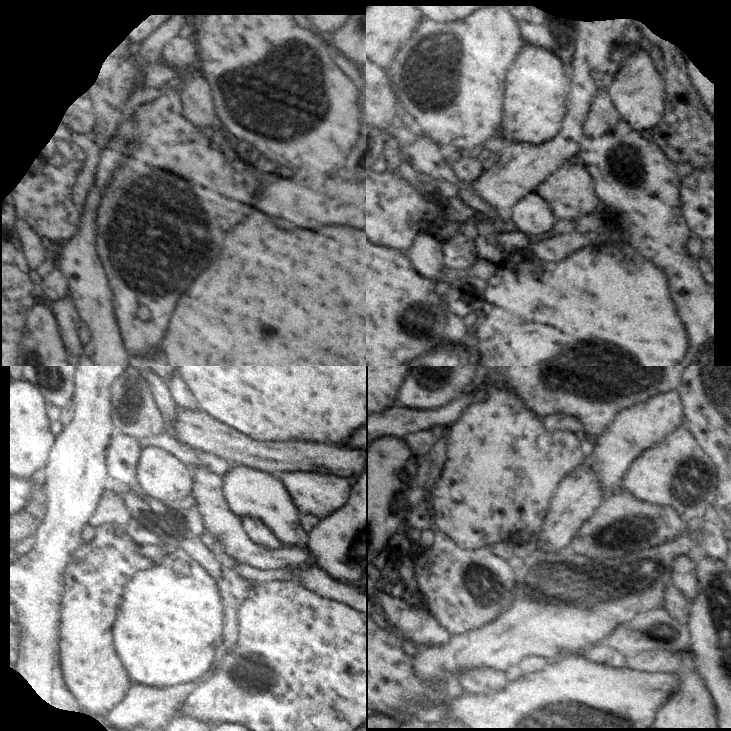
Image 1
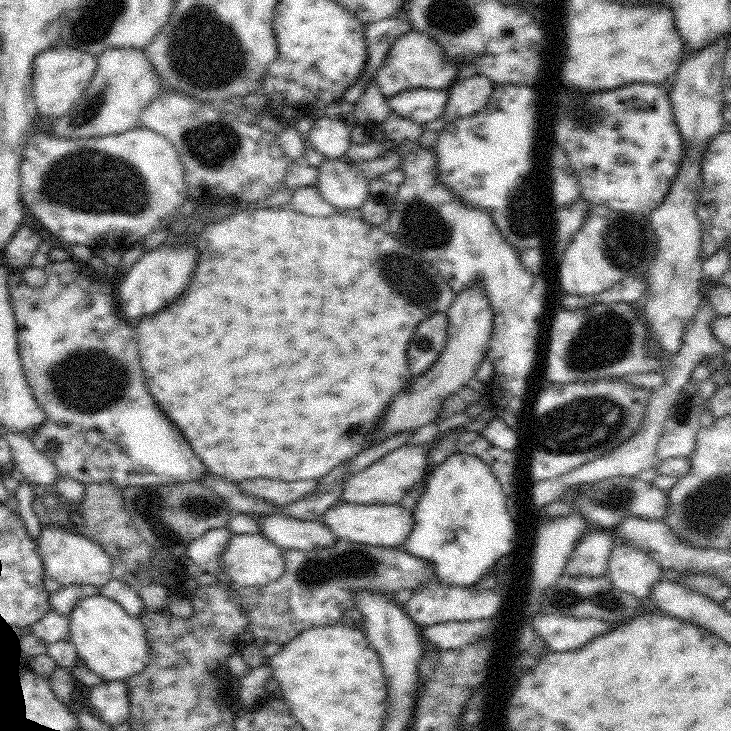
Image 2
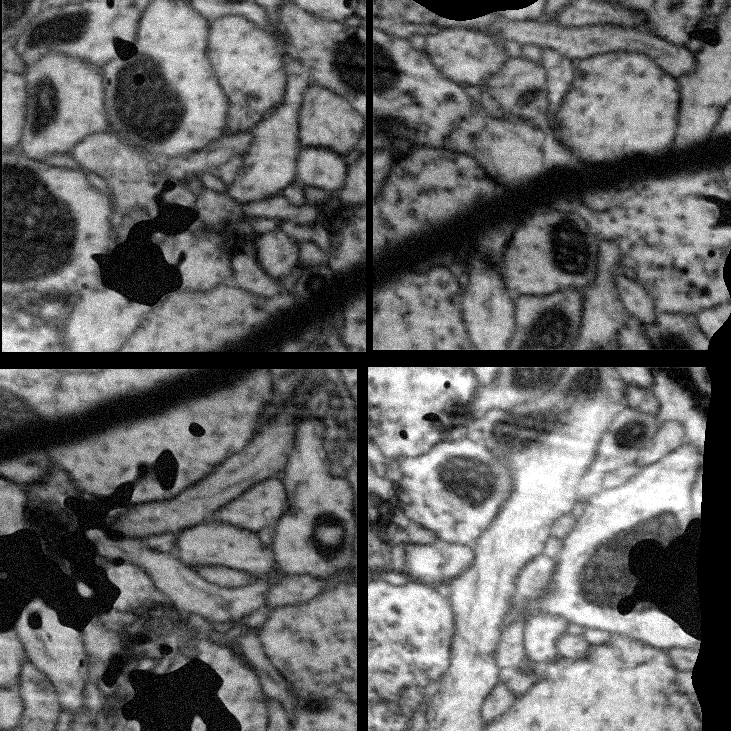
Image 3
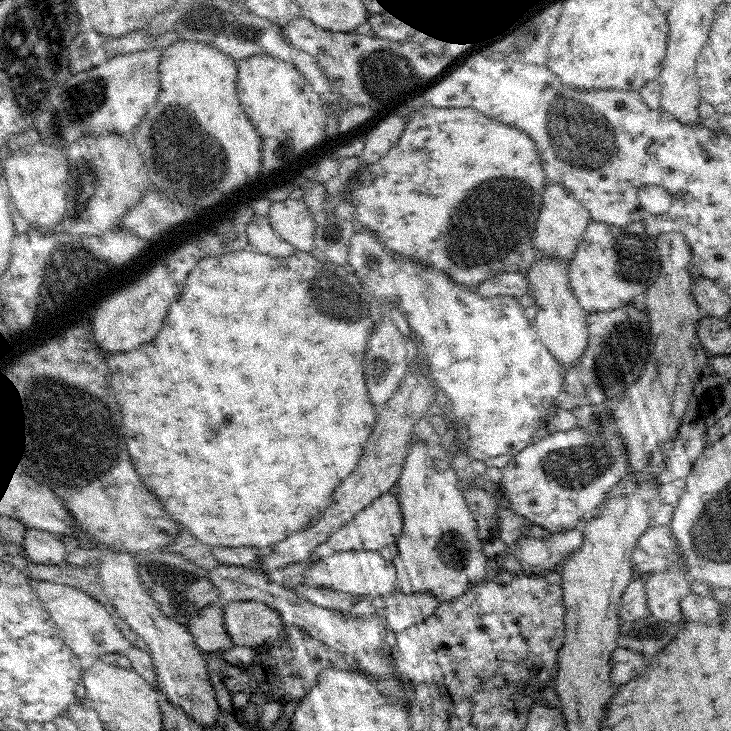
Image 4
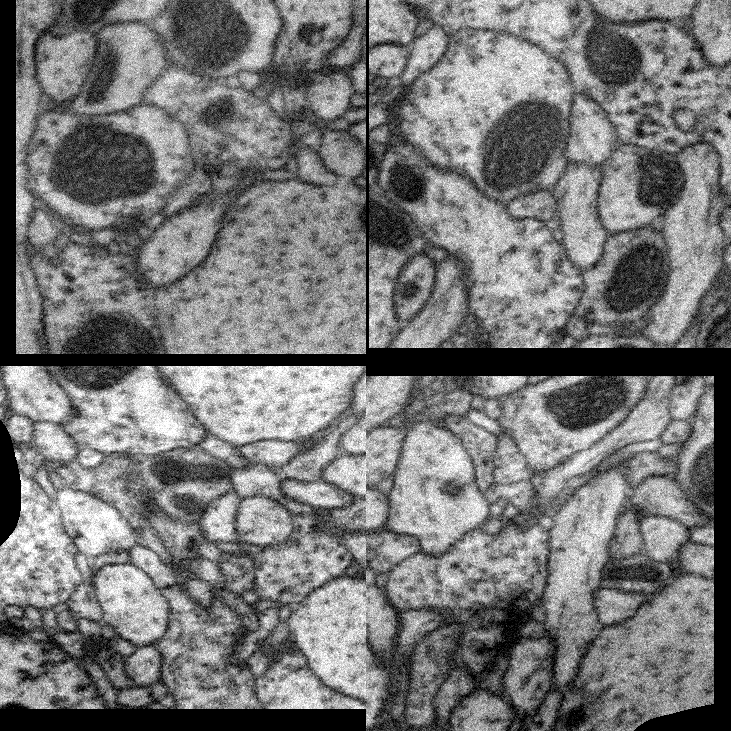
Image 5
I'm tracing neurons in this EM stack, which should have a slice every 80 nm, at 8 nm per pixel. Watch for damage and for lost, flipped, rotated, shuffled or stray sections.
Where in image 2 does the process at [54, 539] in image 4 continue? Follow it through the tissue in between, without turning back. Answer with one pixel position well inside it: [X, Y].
[37, 469]

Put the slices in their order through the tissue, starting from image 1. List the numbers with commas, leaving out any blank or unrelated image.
1, 3, 4, 5, 2

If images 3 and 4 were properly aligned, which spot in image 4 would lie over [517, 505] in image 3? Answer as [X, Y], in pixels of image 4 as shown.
[617, 485]

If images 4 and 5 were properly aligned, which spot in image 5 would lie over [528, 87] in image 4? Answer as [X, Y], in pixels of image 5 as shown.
[566, 11]

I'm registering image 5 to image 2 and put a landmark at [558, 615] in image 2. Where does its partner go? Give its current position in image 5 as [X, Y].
[608, 586]

